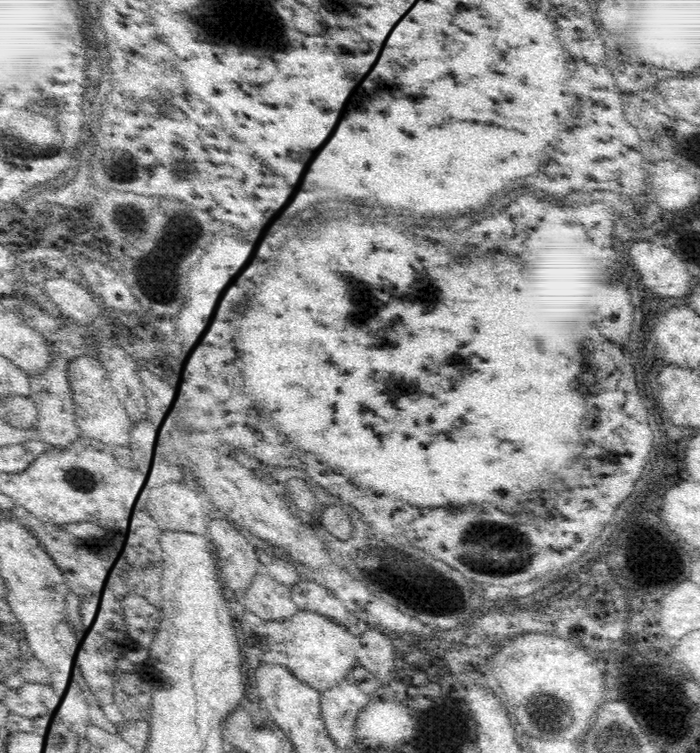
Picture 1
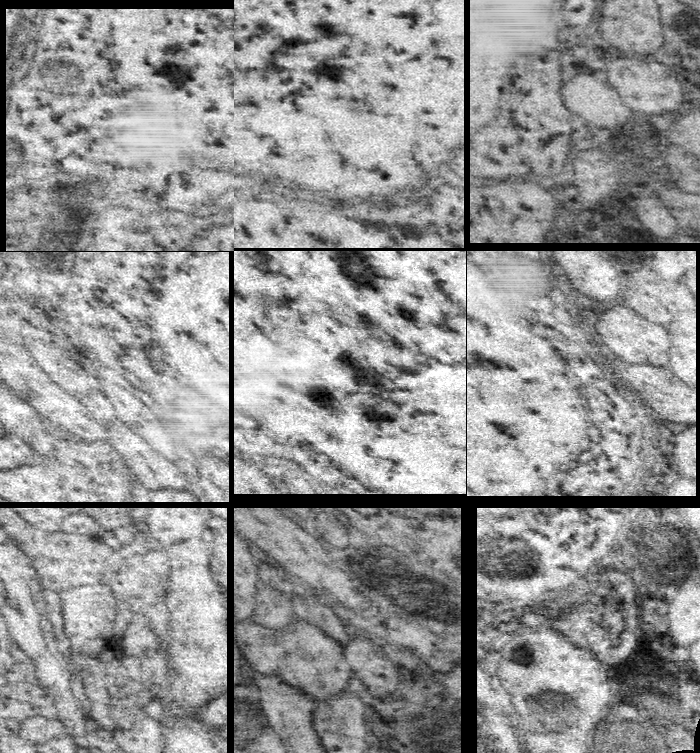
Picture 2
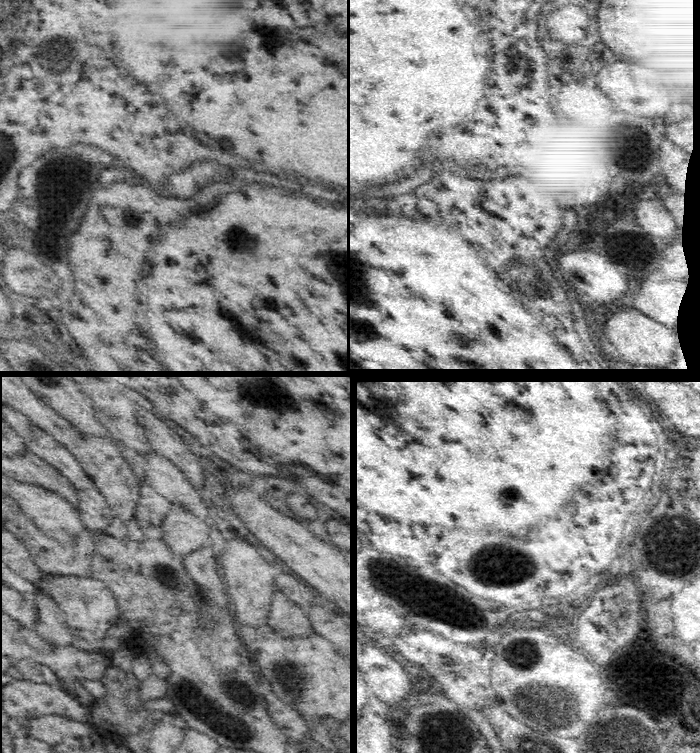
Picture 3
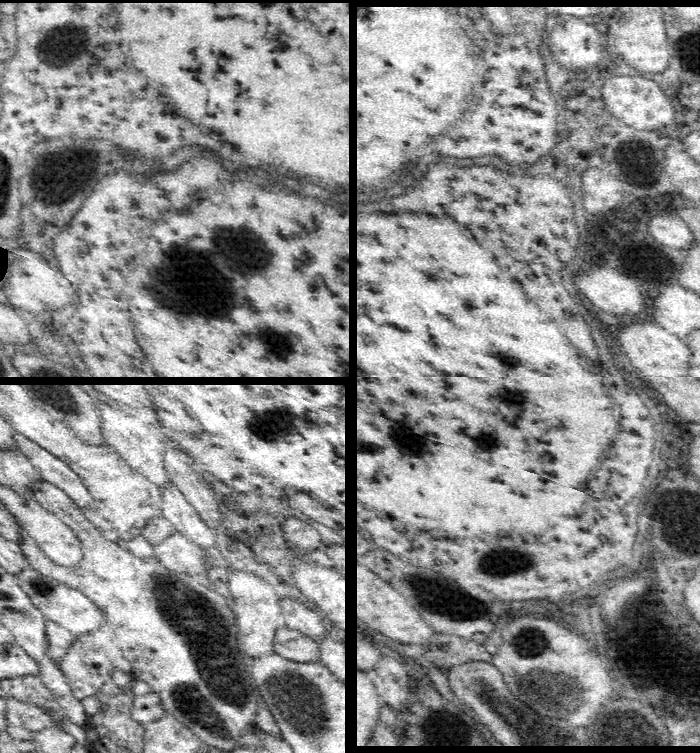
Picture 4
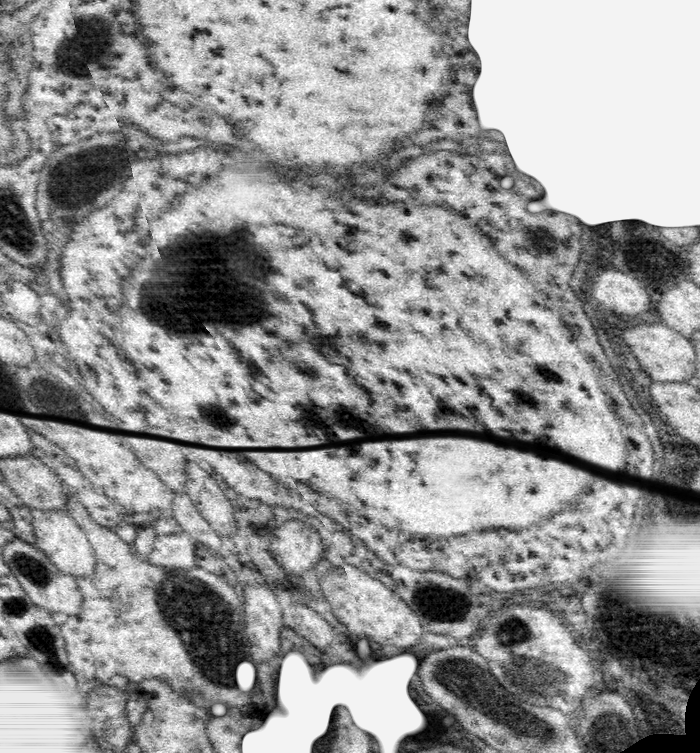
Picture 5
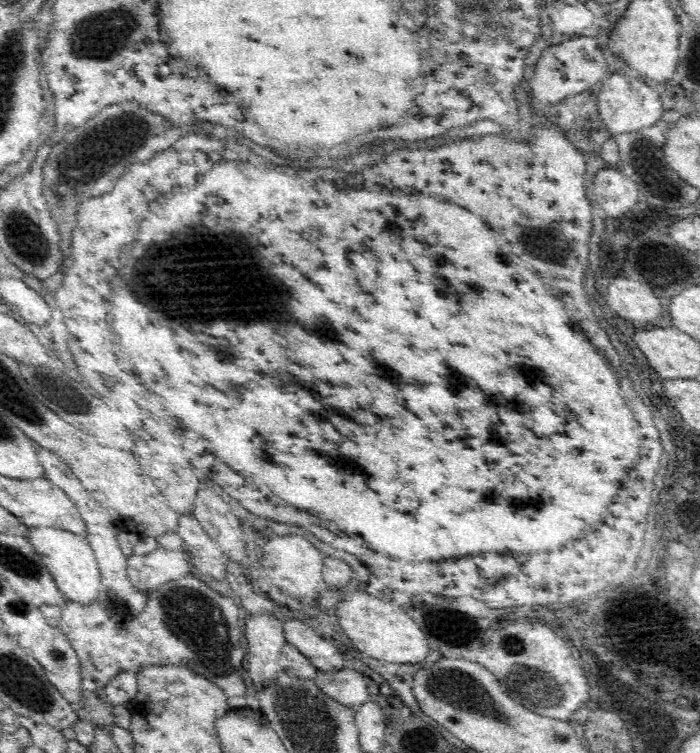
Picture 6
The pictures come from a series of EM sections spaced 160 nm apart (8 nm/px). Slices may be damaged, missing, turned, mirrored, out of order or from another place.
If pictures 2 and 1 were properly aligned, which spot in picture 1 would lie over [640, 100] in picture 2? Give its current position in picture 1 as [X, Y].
[633, 105]

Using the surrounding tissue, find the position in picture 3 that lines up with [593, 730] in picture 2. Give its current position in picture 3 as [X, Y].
[589, 730]

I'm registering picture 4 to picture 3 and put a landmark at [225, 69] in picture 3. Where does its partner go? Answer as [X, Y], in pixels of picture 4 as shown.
[219, 74]

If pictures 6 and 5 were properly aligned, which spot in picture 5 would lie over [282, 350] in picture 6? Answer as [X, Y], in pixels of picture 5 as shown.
[278, 357]

